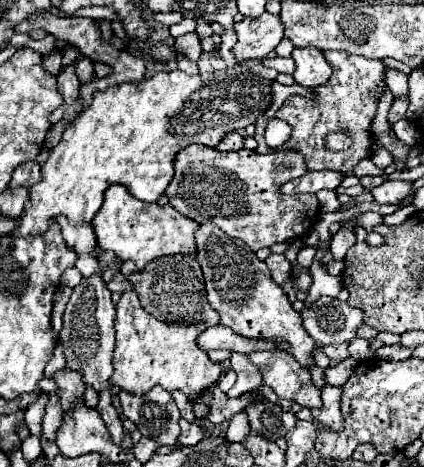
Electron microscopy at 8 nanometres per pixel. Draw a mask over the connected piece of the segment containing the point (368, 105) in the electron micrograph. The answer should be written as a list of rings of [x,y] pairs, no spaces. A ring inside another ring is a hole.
[[[325,52],[333,74],[323,84],[313,88],[313,98],[305,96],[289,96],[275,118],[285,120],[293,132],[291,138],[281,148],[295,148],[303,152],[305,164],[309,170],[335,170],[341,174],[349,174],[363,158],[371,156],[373,148],[373,134],[371,122],[377,112],[377,104],[385,86],[385,72],[389,70],[381,60],[367,60],[363,56],[351,56],[343,52]],[[337,130],[347,130],[351,136],[351,146],[341,152],[327,150],[325,136]]]

